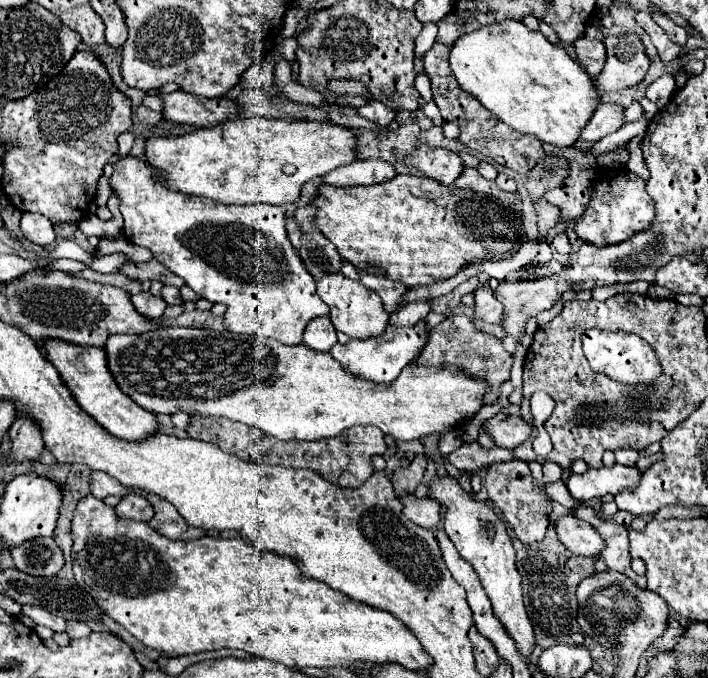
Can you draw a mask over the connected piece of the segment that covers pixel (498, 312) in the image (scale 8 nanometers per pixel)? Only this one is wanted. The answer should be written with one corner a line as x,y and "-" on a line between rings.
484,286
474,292
474,318
488,322
488,324
498,324
502,316
502,304
494,296
494,290

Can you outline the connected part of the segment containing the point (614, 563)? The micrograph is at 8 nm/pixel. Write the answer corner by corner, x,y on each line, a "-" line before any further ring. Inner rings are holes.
572,508
572,514
590,522
602,536
602,540
606,542
606,548
600,552
600,558
608,564
608,568
618,570
626,576
630,576
632,580
636,580
636,584
640,584
640,588
646,588
646,578
638,576
630,570
630,554
628,554
628,528
614,522
614,520
600,520
594,508

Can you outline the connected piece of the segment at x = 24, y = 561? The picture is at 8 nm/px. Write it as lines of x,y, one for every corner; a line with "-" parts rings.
32,538
12,548
14,564
30,576
54,576
64,566
62,550
52,538

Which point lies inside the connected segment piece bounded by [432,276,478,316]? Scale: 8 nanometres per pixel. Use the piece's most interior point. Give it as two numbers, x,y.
445,304

